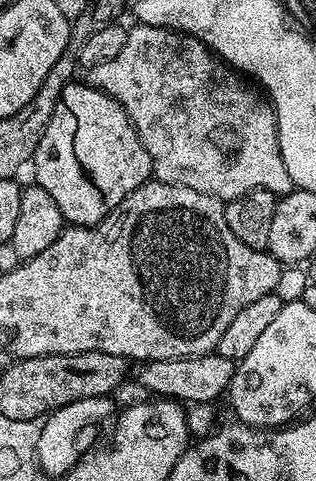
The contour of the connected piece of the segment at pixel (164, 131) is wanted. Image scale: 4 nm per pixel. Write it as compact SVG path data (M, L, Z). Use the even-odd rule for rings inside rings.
M137 23L134 26L128 30L123 51L115 59L90 68L87 81L124 107L143 147L147 147L153 157L153 177L163 183L191 187L191 191L211 193L222 203L234 201L256 189L269 189L284 195L295 188L291 175L287 175L287 167L283 167L277 138L277 114L272 104L199 39L154 25Z

